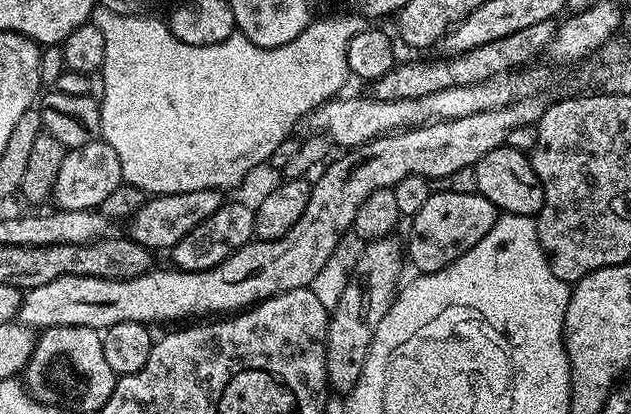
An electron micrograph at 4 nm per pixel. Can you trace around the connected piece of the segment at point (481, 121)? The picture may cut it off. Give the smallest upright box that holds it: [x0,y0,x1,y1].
[18,94,548,329]

